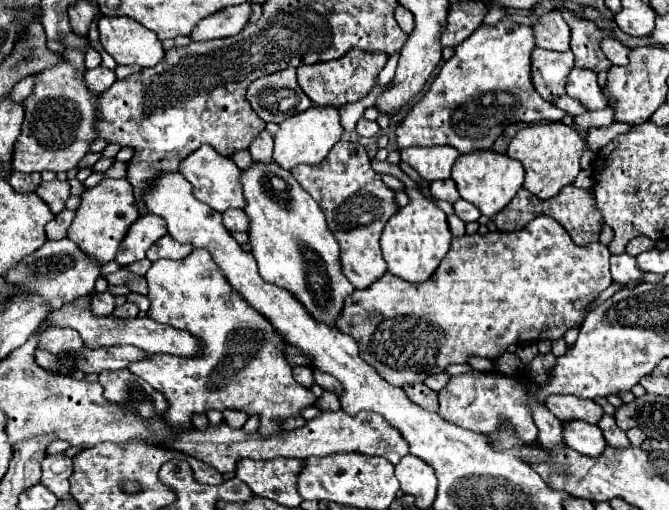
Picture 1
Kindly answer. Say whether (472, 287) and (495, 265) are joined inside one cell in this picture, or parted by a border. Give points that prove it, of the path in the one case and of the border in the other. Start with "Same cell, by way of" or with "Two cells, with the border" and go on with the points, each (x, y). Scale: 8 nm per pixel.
Same cell, by way of (484, 277)

